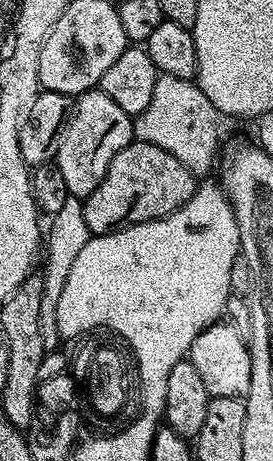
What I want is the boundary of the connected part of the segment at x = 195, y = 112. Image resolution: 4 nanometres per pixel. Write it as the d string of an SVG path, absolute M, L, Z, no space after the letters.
M158 74L151 101L134 118L133 137L136 142L159 145L159 149L167 149L171 157L183 161L185 168L194 177L205 177L201 175L215 167L219 159L217 119L219 120L219 113L215 105L207 101L207 93L199 89L196 81Z

